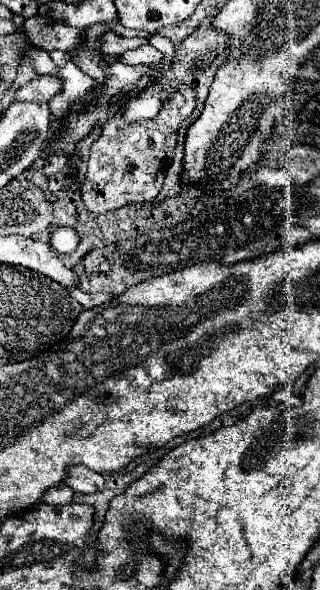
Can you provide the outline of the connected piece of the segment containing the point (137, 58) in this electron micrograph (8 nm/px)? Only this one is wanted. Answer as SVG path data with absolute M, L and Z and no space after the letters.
M139 47L139 49L133 49L133 51L125 51L121 55L123 63L125 65L145 65L145 67L157 67L163 63L163 53L153 49L153 47Z

